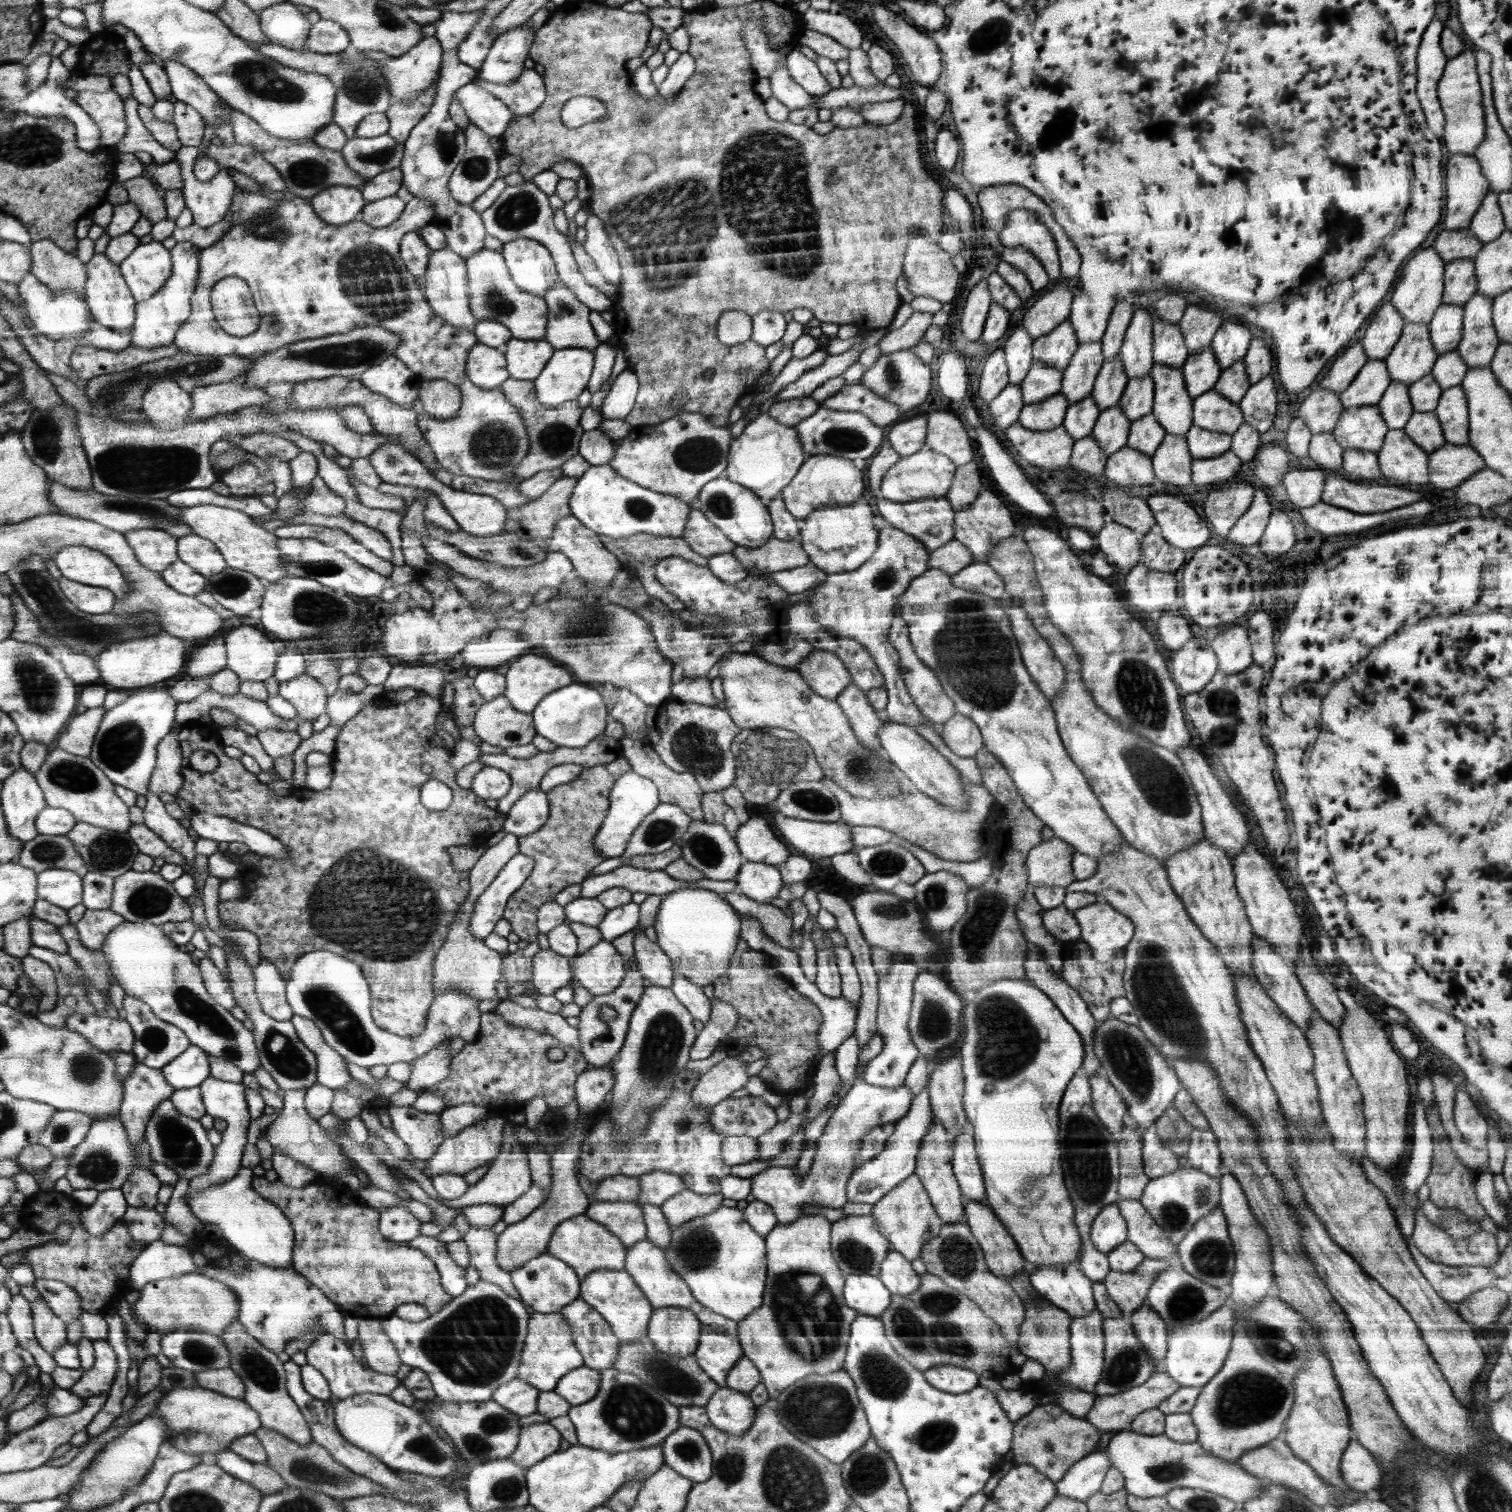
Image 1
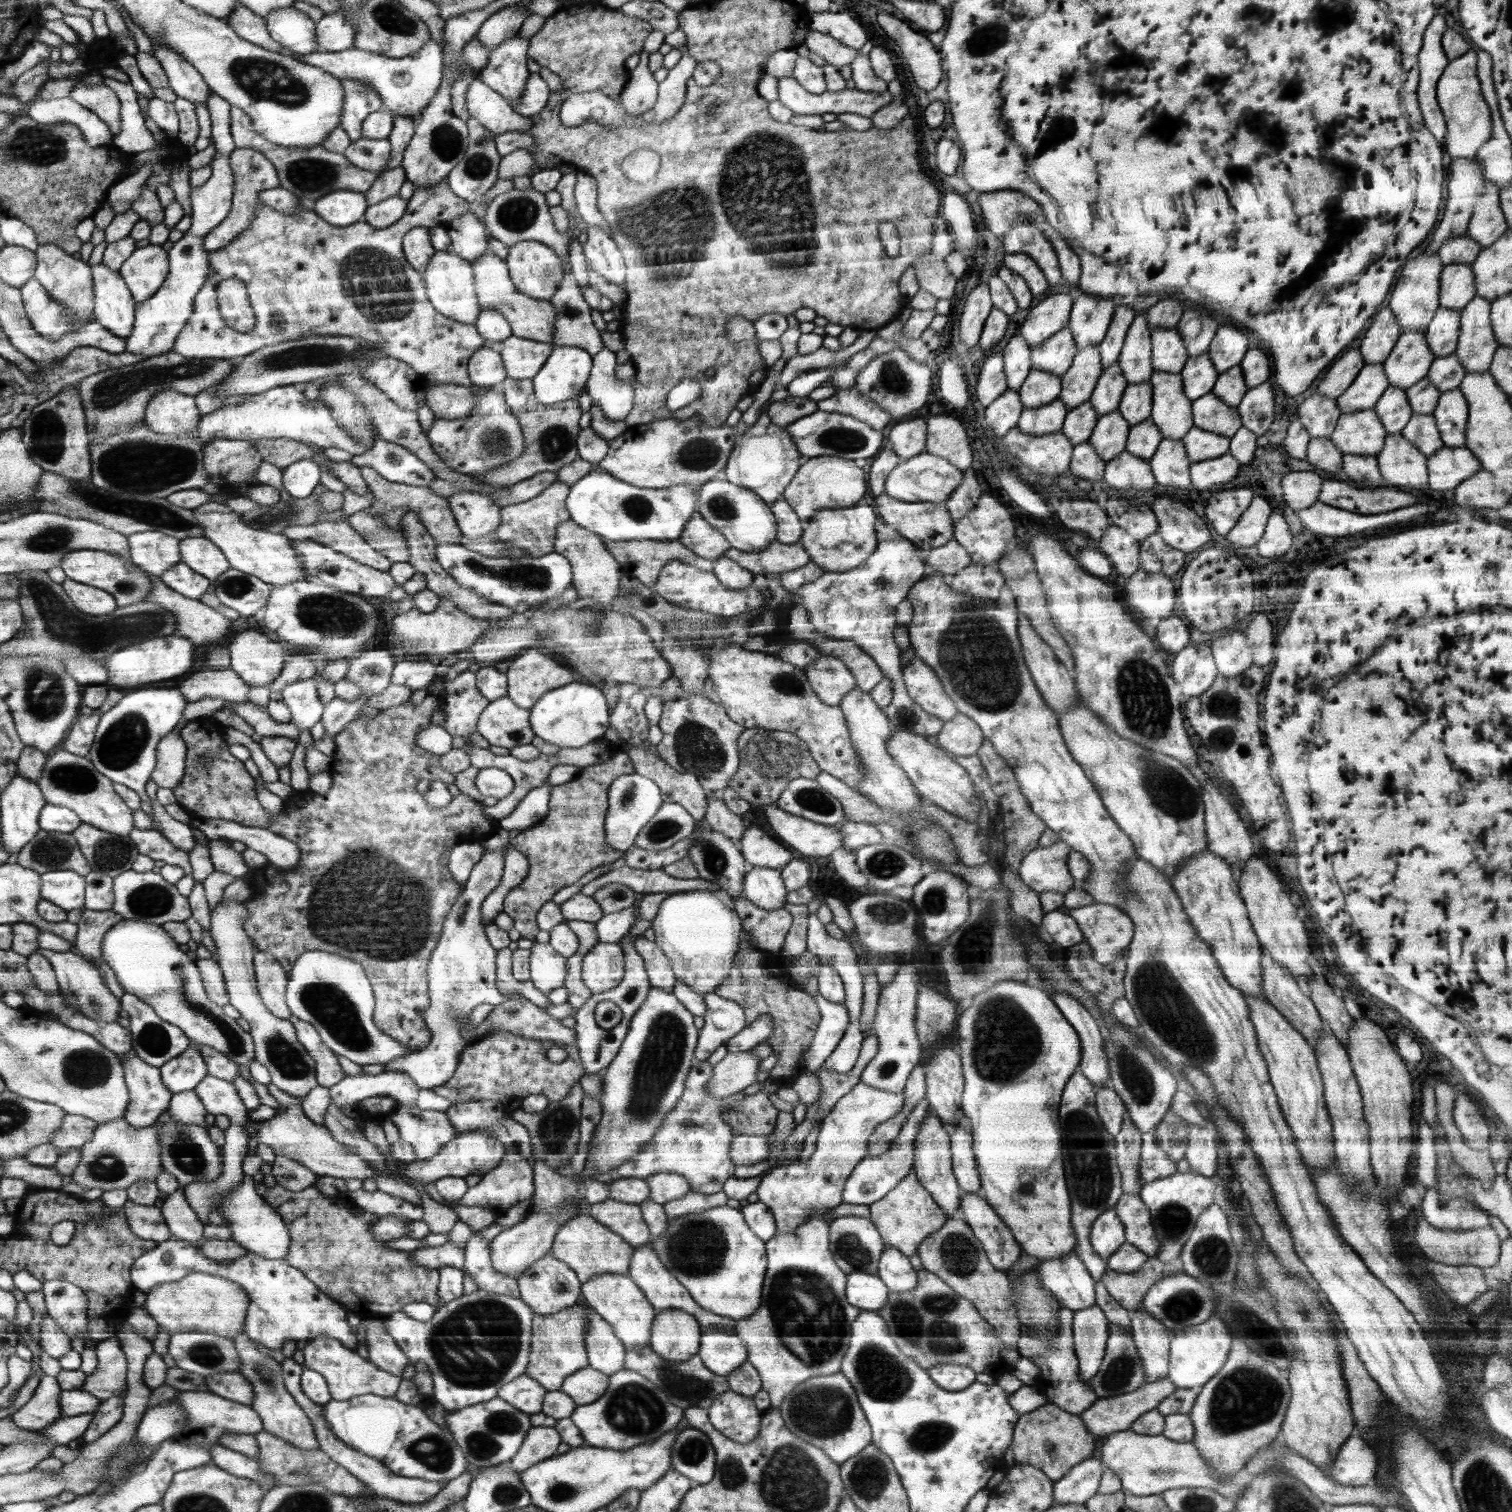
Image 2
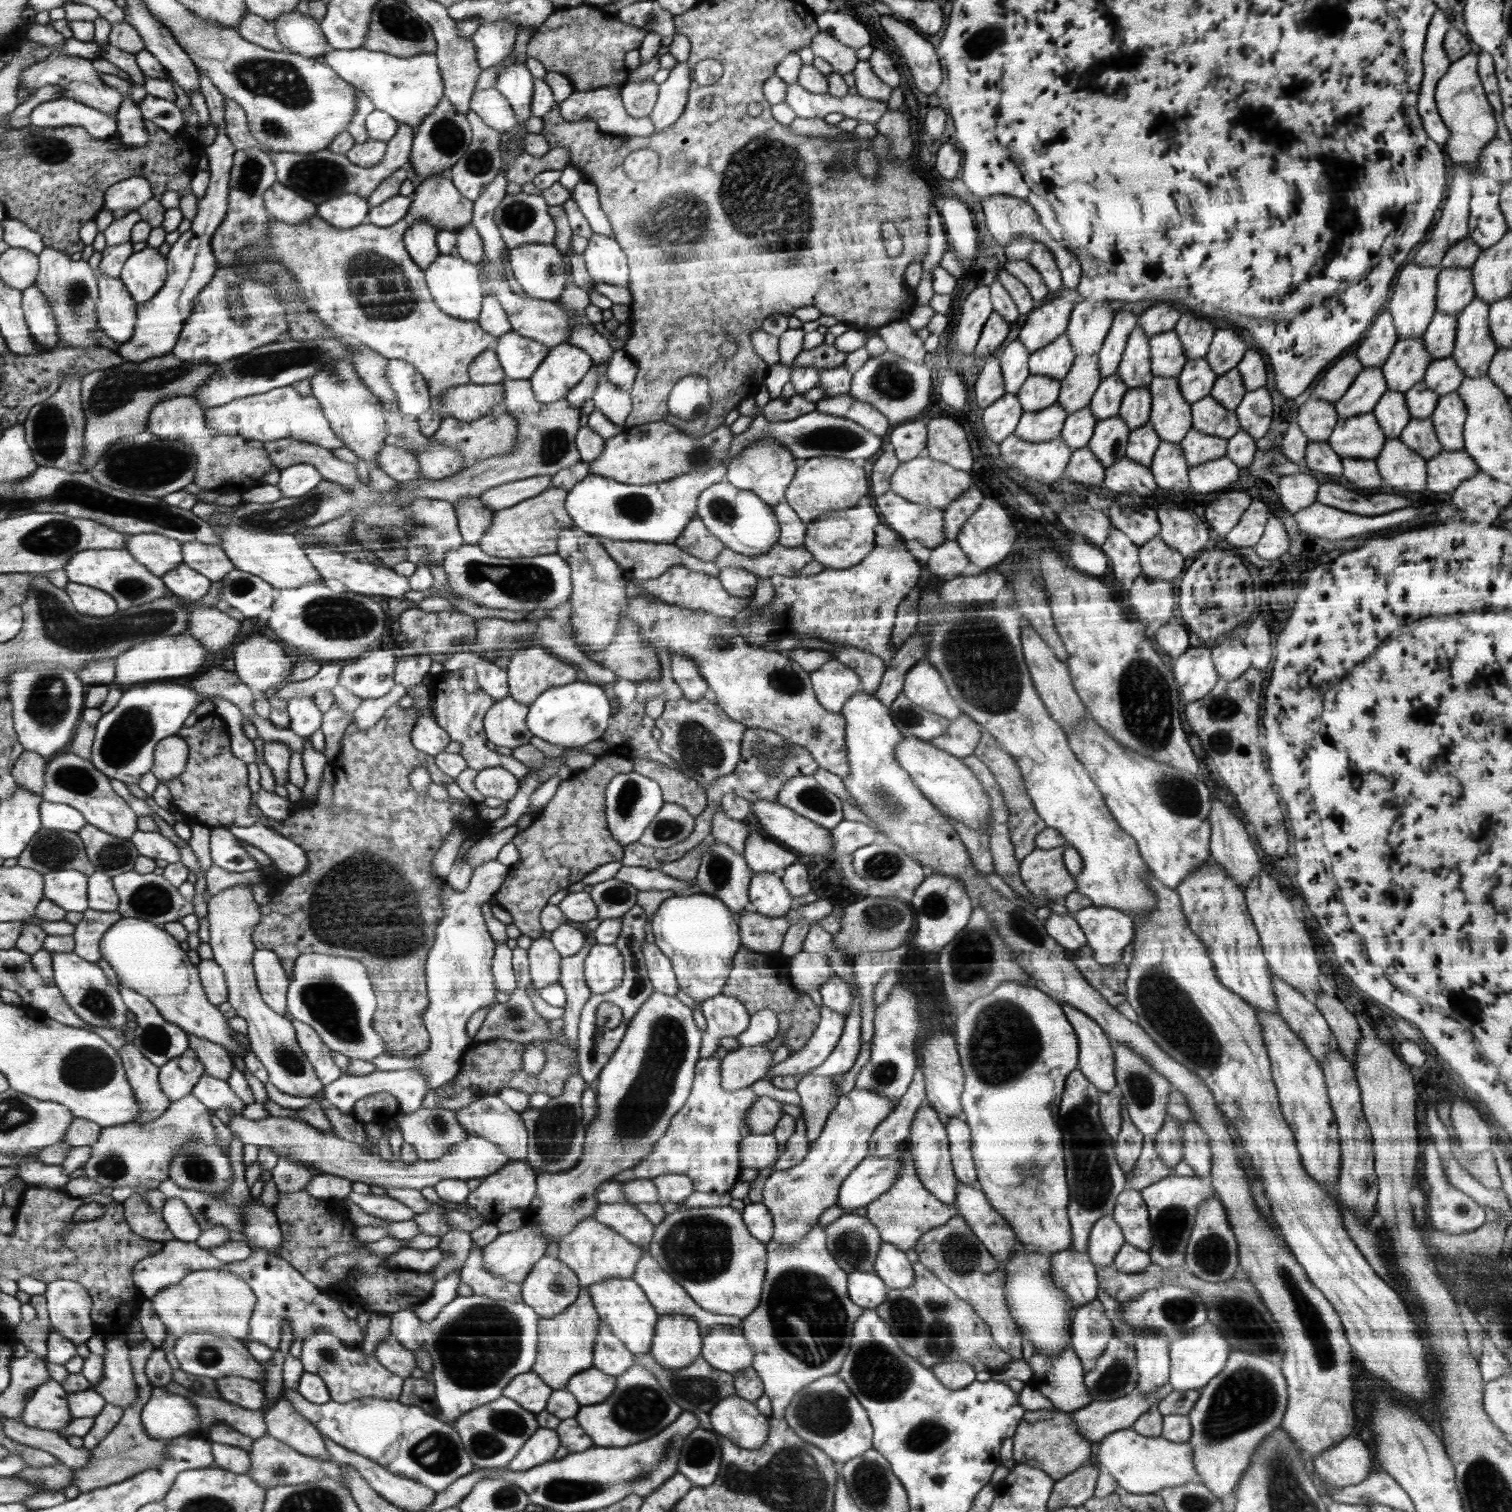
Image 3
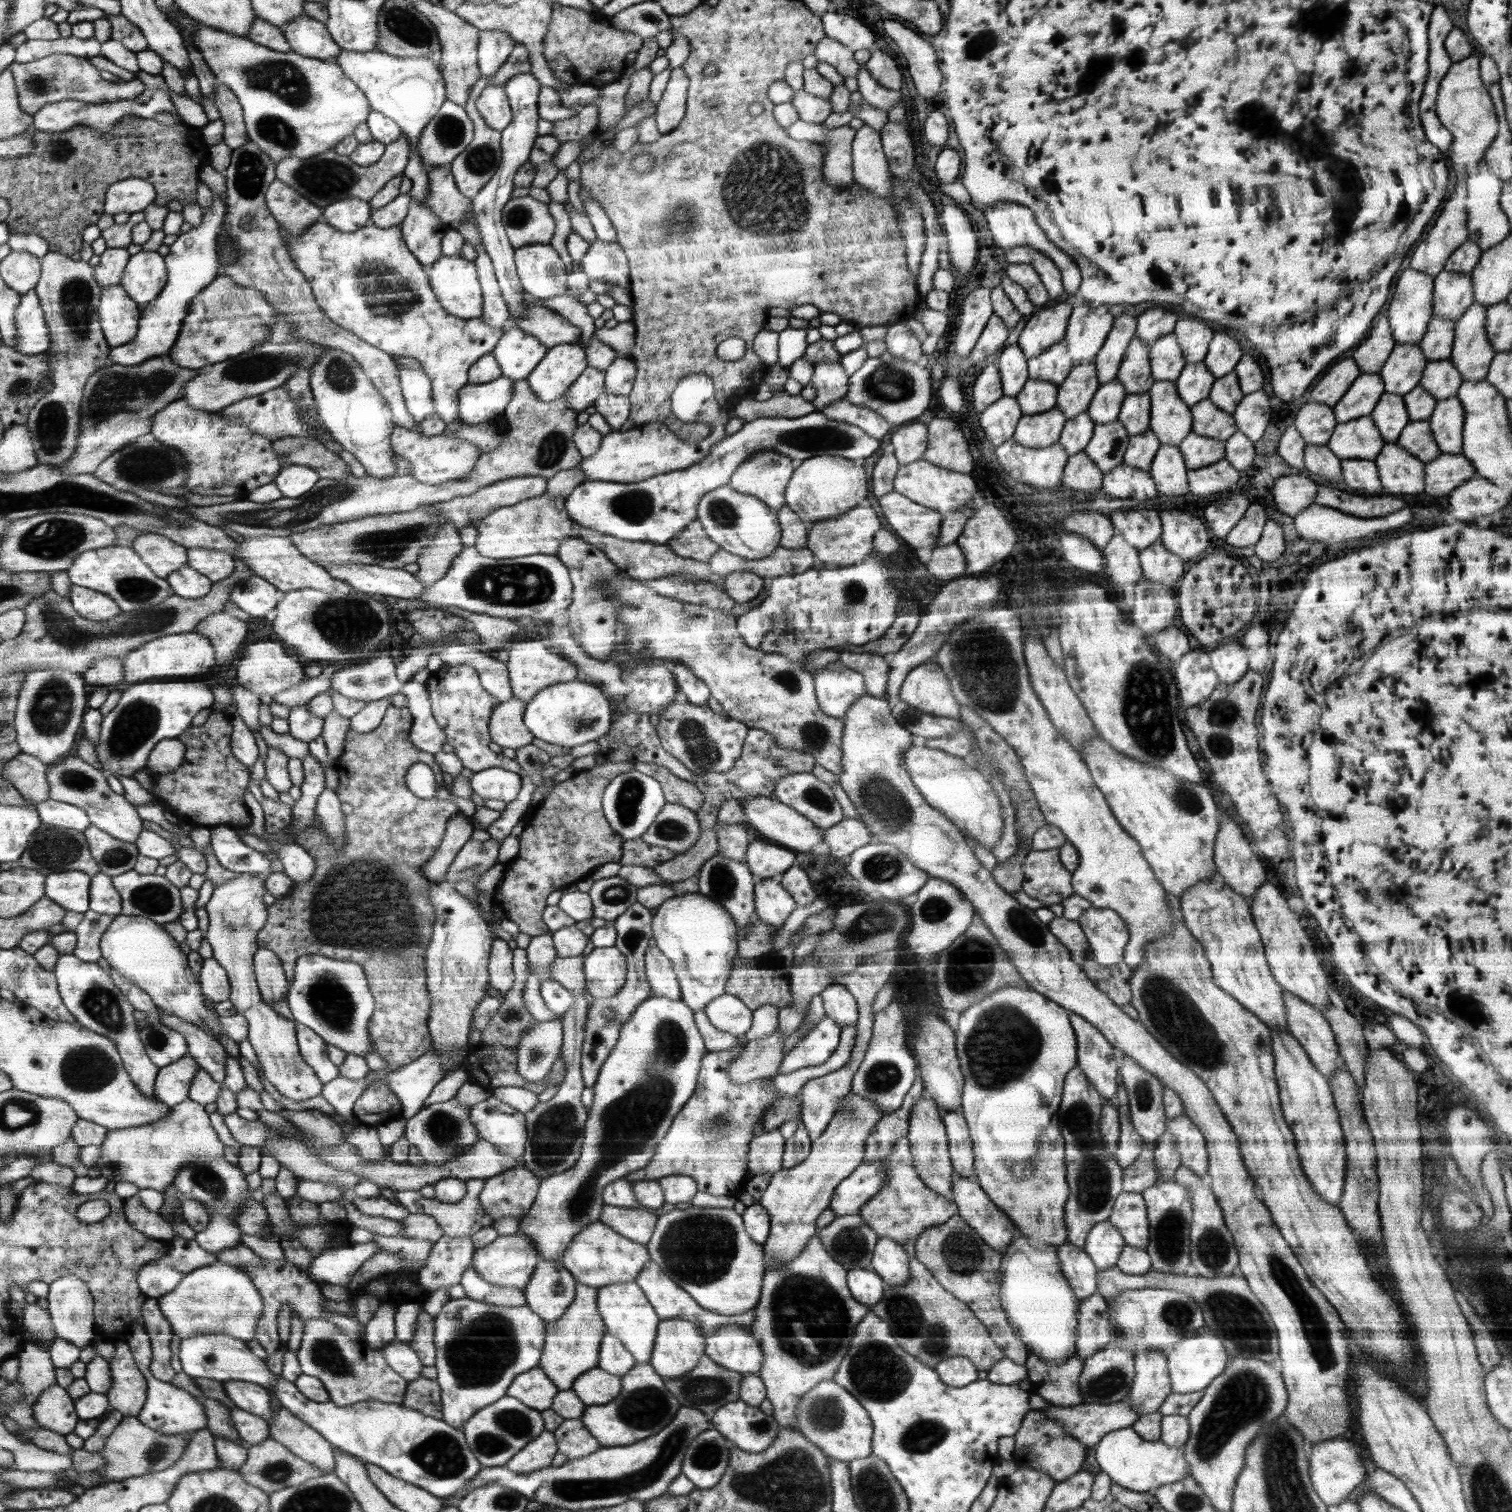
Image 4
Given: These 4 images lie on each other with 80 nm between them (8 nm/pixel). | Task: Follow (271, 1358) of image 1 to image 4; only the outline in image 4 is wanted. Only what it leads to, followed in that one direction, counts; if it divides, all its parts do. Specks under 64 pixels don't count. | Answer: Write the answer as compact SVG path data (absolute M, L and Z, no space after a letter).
M280 1406L269 1424L270 1438L287 1445L292 1453L314 1464L325 1474L335 1471L333 1444L306 1421Z

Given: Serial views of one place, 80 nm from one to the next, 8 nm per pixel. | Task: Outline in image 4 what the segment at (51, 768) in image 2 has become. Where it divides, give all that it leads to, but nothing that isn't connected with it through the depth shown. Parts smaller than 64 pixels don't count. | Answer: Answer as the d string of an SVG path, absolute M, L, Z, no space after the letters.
M68 757L55 765L49 772L51 798L75 804L87 812L91 824L103 832L130 844L134 844L142 832L142 818L134 805L124 795L110 789L103 770L93 767L80 757Z

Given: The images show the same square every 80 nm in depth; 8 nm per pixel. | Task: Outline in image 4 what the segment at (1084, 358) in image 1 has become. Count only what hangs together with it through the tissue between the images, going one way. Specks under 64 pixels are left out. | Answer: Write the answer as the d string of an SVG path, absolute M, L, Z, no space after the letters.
M1090 359L1075 364L1066 380L1058 385L1056 408L1064 413L1066 420L1087 412L1088 405L1101 386L1096 378L1094 362L1095 359Z

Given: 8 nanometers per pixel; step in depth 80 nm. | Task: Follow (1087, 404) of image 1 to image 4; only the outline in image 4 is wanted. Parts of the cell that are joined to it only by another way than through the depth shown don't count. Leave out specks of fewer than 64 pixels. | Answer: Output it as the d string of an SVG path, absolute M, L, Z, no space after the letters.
M1087 412L1069 418L1062 430L1059 442L1069 456L1082 452L1092 439L1095 423Z

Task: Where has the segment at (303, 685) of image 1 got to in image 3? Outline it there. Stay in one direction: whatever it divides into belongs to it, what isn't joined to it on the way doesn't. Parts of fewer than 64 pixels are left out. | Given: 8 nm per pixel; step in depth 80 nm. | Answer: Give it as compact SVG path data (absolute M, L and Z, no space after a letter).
M294 695L287 700L289 727L302 738L314 735L323 722L323 712L317 707L313 697Z

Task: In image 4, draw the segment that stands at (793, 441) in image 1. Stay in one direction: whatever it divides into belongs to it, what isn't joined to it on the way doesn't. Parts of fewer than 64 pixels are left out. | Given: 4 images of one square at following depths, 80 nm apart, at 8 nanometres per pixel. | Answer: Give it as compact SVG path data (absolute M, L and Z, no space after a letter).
M777 450L758 451L739 466L729 485L732 490L755 496L777 511L786 505L785 490L795 467L792 457Z

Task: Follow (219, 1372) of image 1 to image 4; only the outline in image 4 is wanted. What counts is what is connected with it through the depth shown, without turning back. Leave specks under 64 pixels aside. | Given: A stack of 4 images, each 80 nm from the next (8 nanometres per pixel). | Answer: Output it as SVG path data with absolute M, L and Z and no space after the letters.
M238 1380L223 1382L223 1387L226 1395L236 1407L264 1417L269 1424L277 1408L270 1404L271 1394L269 1390L252 1382Z

